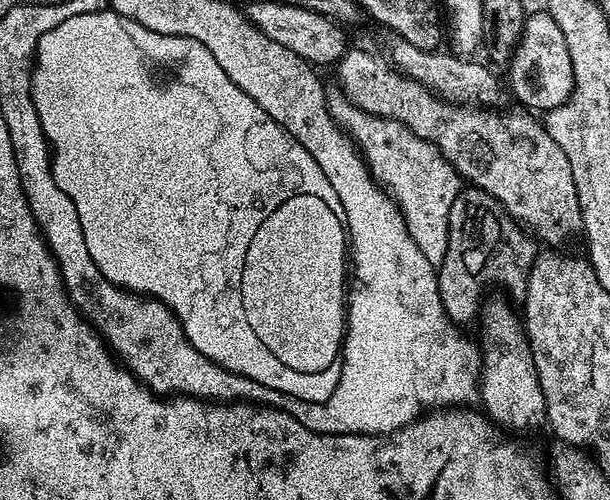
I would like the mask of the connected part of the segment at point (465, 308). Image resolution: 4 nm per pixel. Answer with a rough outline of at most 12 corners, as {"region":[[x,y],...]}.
{"region":[[459,188],[436,269],[446,317],[489,285],[525,294],[535,238],[492,195]]}

